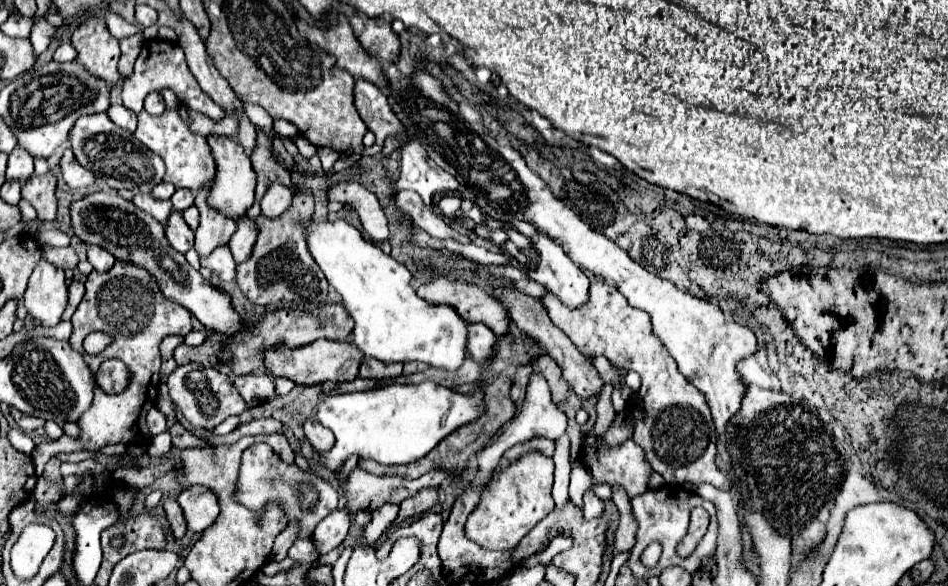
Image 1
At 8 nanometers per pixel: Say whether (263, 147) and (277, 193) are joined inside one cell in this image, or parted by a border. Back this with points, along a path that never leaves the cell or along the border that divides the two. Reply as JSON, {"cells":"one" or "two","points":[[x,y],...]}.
{"cells":"two","points":[[260,200],[263,198],[264,192],[269,188],[269,185],[275,181],[279,181],[279,183],[288,185],[293,190],[294,196]]}

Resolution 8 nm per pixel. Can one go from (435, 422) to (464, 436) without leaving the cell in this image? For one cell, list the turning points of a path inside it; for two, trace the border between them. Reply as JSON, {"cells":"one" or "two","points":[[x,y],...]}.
{"cells":"two","points":[[401,465],[422,459],[444,438],[448,438],[450,434],[453,434],[453,431],[481,417],[486,407],[483,401],[482,385]]}

